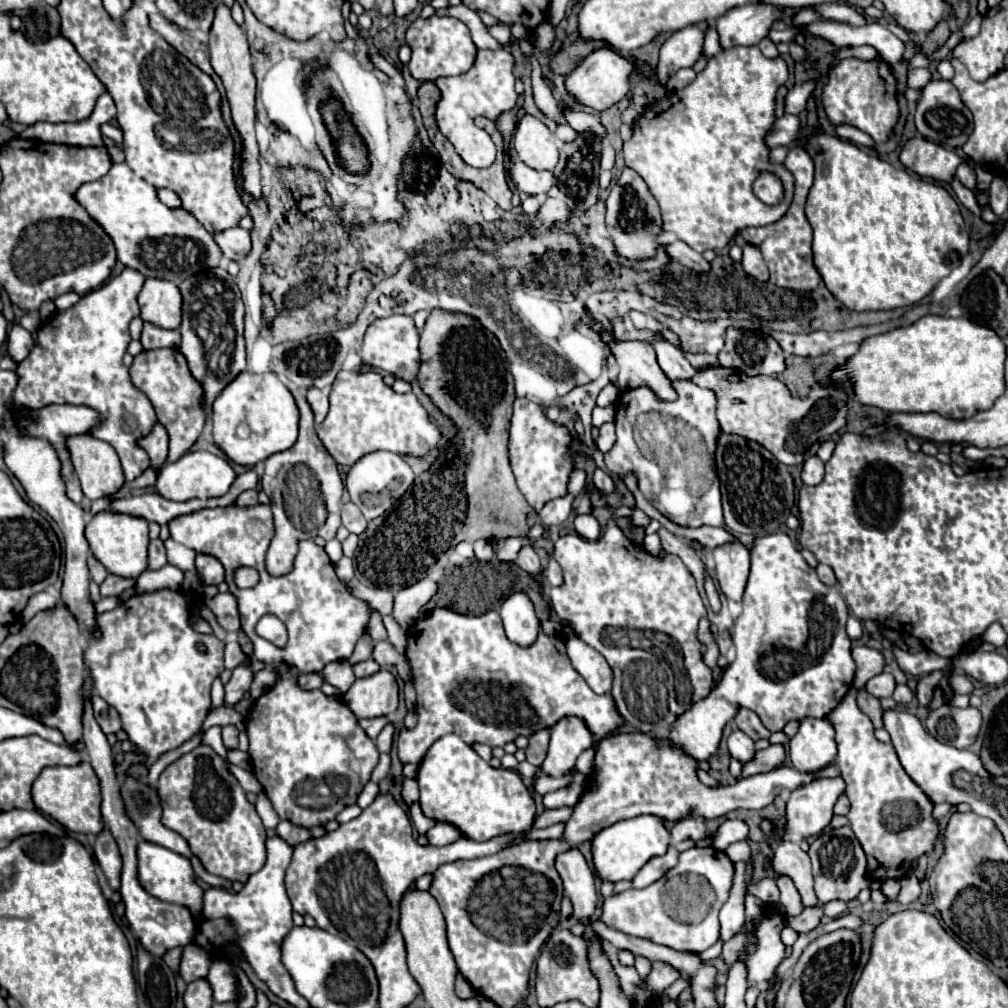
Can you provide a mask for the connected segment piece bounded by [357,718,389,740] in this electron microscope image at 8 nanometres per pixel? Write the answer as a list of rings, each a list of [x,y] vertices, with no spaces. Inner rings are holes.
[[[371,718],[371,720],[357,720],[359,722],[359,726],[365,730],[365,734],[371,738],[371,740],[375,740],[377,738],[377,734],[383,730],[383,726],[389,722],[387,718]]]

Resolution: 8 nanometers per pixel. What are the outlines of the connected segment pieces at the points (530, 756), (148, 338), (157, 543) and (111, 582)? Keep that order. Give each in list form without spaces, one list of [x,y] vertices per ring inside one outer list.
[[[537,730],[531,738],[529,738],[529,746],[527,746],[527,760],[535,766],[539,766],[545,756],[547,756],[547,744],[549,744],[549,730]]]
[[[149,322],[143,324],[143,332],[141,332],[141,344],[143,344],[143,350],[165,348],[165,346],[177,348],[179,342],[181,342],[179,330],[161,330],[159,326],[153,326],[153,324],[149,324]]]
[[[157,538],[157,540],[151,540],[149,542],[149,568],[151,570],[159,570],[167,564],[167,554],[165,554],[165,546],[163,542]]]
[[[109,574],[105,578],[105,582],[101,584],[101,596],[103,598],[107,598],[107,596],[119,596],[123,590],[133,588],[133,584],[135,584],[135,580],[131,580],[131,578],[117,578],[115,574]]]

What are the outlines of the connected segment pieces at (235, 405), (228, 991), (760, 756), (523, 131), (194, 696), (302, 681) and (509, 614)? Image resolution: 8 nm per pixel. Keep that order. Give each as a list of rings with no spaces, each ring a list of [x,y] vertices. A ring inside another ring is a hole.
[[[241,372],[229,382],[211,406],[211,434],[229,460],[241,466],[255,466],[275,452],[283,452],[297,440],[299,410],[287,386],[277,374]]]
[[[215,960],[211,964],[207,982],[211,984],[215,1002],[231,1002],[235,998],[235,976],[227,960]]]
[[[771,744],[765,750],[757,750],[755,756],[743,764],[741,776],[753,776],[753,774],[761,774],[761,772],[769,772],[777,766],[781,766],[781,762],[785,760],[785,750],[781,744]]]
[[[523,116],[515,128],[513,146],[523,164],[533,170],[553,170],[559,160],[557,140],[551,130],[533,116]]]
[[[161,590],[153,594],[131,596],[115,610],[99,614],[97,622],[103,636],[99,640],[89,640],[85,652],[85,664],[91,672],[95,692],[107,704],[117,708],[129,740],[139,746],[139,752],[149,756],[147,764],[153,764],[163,752],[181,746],[201,728],[207,712],[211,710],[211,684],[223,672],[225,644],[213,634],[199,634],[191,628],[189,600],[181,590]],[[197,644],[205,644],[205,652],[199,652]]]
[[[301,674],[297,684],[301,690],[315,690],[315,688],[321,688],[323,678],[319,674]]]
[[[511,594],[501,606],[501,618],[511,642],[517,642],[519,646],[531,646],[537,640],[539,620],[531,600],[525,594]]]

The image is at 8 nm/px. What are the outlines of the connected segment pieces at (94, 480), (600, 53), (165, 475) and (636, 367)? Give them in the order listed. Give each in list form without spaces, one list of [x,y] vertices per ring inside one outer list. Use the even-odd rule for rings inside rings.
[[[73,436],[67,438],[71,462],[81,480],[83,494],[89,500],[111,498],[125,486],[125,476],[117,452],[97,438]]]
[[[603,46],[603,48],[593,50],[587,58],[581,60],[581,64],[569,74],[565,86],[577,98],[579,104],[589,106],[593,110],[607,110],[627,96],[629,76],[633,74],[633,70],[635,70],[633,60],[621,56],[619,52],[615,52],[609,46]]]
[[[187,452],[177,462],[171,462],[159,470],[155,488],[163,498],[175,500],[175,502],[187,502],[193,498],[207,500],[207,498],[223,496],[233,484],[233,480],[235,480],[235,472],[227,460],[211,452]]]
[[[599,324],[593,328],[601,334],[601,338],[611,346],[613,356],[619,362],[619,388],[633,390],[639,386],[647,386],[655,392],[655,396],[663,402],[677,400],[677,392],[671,386],[671,380],[665,378],[665,372],[659,368],[655,350],[647,342],[619,342],[615,336],[601,332]]]

